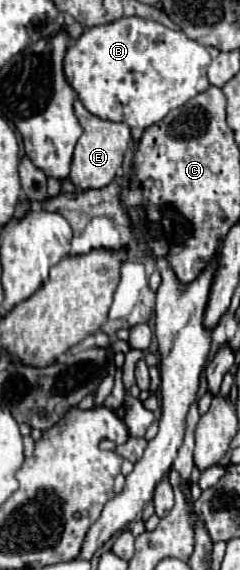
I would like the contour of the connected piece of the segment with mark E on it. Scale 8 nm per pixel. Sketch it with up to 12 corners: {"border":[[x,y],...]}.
{"border":[[79,99],[83,135],[69,179],[101,189],[123,163],[131,143],[125,123],[91,115]]}

